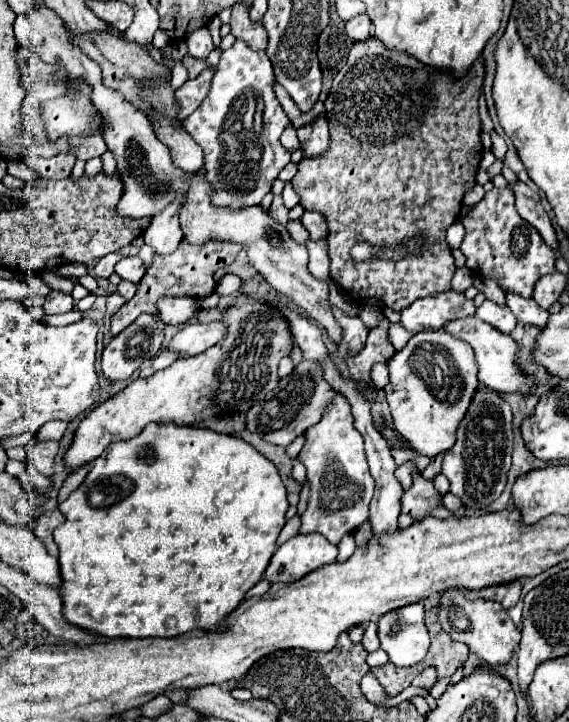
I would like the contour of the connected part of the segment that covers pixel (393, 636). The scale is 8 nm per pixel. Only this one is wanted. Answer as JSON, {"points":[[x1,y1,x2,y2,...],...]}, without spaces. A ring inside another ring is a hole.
{"points":[[424,602,386,612,378,622,382,650,396,666,412,666,428,654,430,636,424,624]]}

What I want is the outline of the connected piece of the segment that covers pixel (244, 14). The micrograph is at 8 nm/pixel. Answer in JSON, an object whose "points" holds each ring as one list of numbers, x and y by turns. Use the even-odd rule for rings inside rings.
{"points":[[234,4,230,26,232,26,232,34,244,40,246,44,250,44,250,48,264,50,268,46,268,32,264,24,260,20,254,22,250,18,250,8,246,4]]}

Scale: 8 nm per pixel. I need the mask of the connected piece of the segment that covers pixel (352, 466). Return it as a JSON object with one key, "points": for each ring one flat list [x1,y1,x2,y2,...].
{"points":[[338,394,328,406,324,420,308,428,306,444,300,452,300,460,308,470,308,480,312,484,312,494,306,512,302,514,300,534,318,532,326,536,332,544,338,544,342,536,354,532,360,524,368,520,368,504,374,492,374,480,368,472,364,440,354,426,354,416,350,402]]}

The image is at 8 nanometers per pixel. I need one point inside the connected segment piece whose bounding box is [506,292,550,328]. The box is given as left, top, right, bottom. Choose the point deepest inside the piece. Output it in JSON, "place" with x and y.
{"place":[526,310]}

